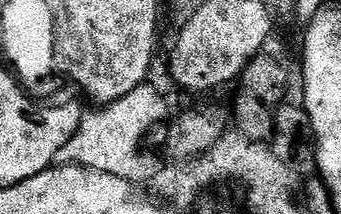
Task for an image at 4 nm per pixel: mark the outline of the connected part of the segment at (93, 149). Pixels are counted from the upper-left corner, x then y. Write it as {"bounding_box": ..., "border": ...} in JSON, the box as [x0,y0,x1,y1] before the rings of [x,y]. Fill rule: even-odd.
{"bounding_box":[55,83,169,185],"border":[[[146,83],[133,89],[126,97],[106,104],[95,111],[86,110],[82,114],[79,129],[71,141],[59,149],[55,165],[58,167],[85,167],[122,177],[134,185],[152,182],[161,168],[160,162],[149,153],[140,151],[145,137],[157,126],[162,126],[169,118],[169,105],[162,93]]]}

